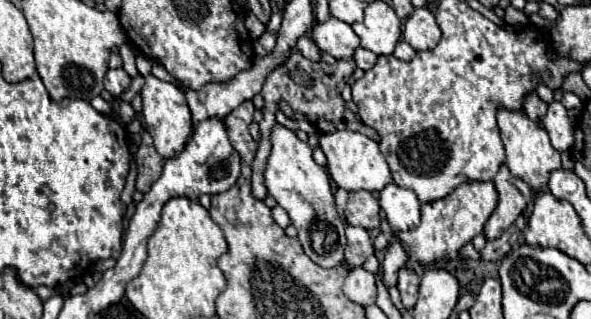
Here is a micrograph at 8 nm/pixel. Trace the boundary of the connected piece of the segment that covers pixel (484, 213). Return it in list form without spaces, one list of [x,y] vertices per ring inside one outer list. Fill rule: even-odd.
[[[491,181],[485,183],[463,183],[453,193],[449,193],[445,199],[423,203],[421,205],[421,223],[415,229],[409,231],[397,231],[397,233],[381,232],[373,242],[375,251],[381,251],[390,244],[394,236],[405,245],[407,255],[411,261],[417,261],[421,265],[433,267],[443,261],[451,261],[459,255],[461,247],[471,243],[475,235],[483,231],[485,221],[497,207],[497,191]]]

